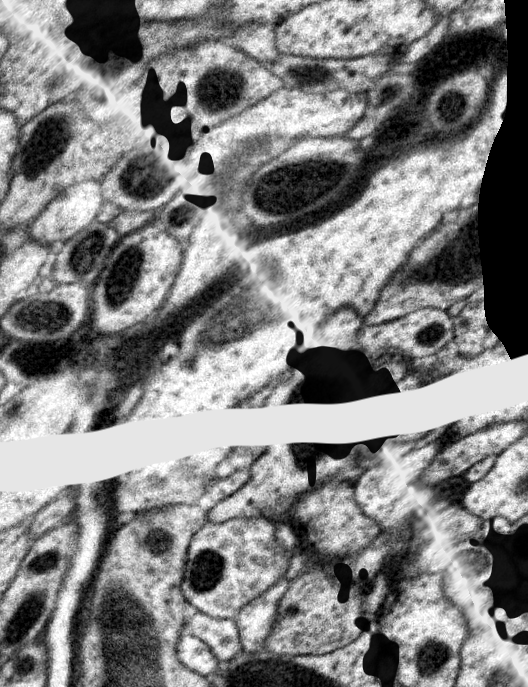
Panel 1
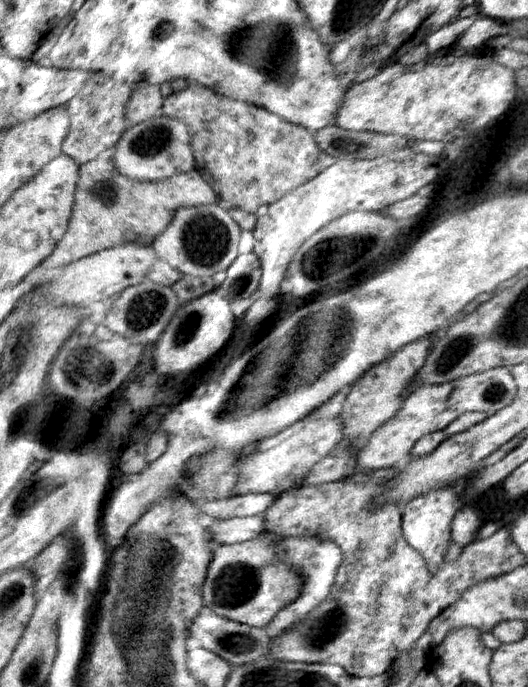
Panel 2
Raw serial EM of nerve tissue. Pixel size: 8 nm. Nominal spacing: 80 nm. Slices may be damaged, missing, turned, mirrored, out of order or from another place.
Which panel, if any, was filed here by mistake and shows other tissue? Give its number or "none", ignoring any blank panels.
none

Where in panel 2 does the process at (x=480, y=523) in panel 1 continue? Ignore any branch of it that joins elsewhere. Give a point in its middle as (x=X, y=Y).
(x=385, y=598)

